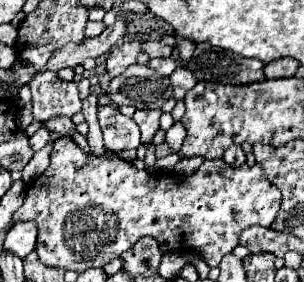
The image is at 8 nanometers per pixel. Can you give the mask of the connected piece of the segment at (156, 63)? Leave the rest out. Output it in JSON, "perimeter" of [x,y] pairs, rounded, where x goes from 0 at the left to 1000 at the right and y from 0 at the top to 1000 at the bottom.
{"perimeter":[[[497,206],[490,241],[503,241],[523,270],[556,270],[582,241],[582,227],[569,220],[569,206]]]}

